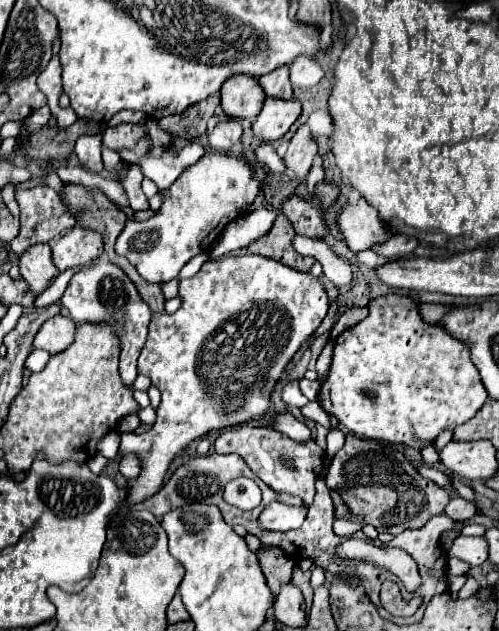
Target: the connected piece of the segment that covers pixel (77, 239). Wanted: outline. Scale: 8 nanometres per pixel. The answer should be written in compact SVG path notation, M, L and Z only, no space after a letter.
M75 226L71 232L61 236L53 246L53 262L59 268L59 272L85 266L99 258L101 254L103 254L101 236L81 226Z

